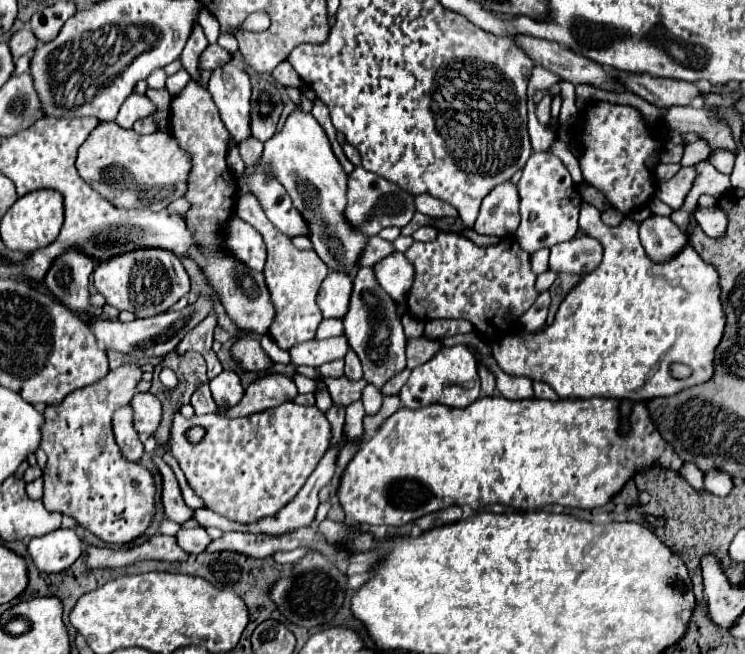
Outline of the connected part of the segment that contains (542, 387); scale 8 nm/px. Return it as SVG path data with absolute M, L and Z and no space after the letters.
M534 382L533 389L534 396L537 399L549 399L549 401L557 401L559 399L559 395L547 383Z

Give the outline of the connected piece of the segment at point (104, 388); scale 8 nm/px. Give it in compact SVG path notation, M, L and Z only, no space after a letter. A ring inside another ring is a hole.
M125 363L93 385L69 393L61 403L47 405L41 425L41 449L47 455L43 469L43 505L71 517L105 543L131 543L141 537L155 515L155 481L149 469L123 457L115 443L111 417L115 409L137 395L141 367Z

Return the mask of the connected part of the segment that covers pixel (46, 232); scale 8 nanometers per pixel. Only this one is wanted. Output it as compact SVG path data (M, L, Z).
M39 189L39 191L31 191L23 197L19 197L15 201L15 205L7 211L7 215L3 215L1 219L1 239L9 249L19 249L25 253L31 253L35 249L43 249L47 245L51 245L61 227L63 227L63 195L59 191L53 189Z

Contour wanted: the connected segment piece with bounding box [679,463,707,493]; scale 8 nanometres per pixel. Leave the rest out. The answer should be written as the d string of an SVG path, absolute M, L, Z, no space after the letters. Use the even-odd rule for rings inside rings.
M685 463L679 473L681 473L681 477L683 477L695 491L699 491L699 493L705 493L705 491L707 491L705 485L703 485L703 473L701 473L693 463Z

